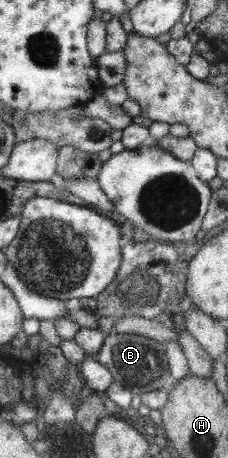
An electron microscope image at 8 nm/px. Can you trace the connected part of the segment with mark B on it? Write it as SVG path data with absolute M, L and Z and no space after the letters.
M109 333L104 336L100 350L94 356L111 374L112 381L128 389L133 395L165 388L169 390L173 381L169 375L165 346L155 339L135 334Z

